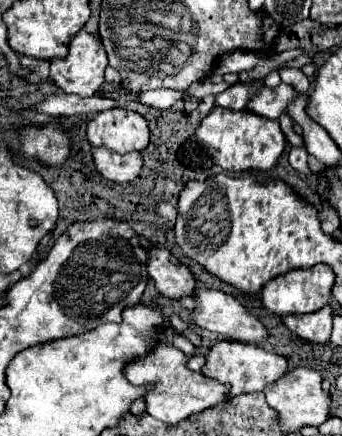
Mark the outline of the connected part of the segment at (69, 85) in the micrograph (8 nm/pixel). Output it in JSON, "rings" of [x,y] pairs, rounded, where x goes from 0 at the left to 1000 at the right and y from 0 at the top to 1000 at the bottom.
{"rings":[[[237,69],[202,101],[196,133],[149,138],[143,179],[190,211],[237,225],[278,220],[301,188],[313,156],[313,124],[272,78]]]}

